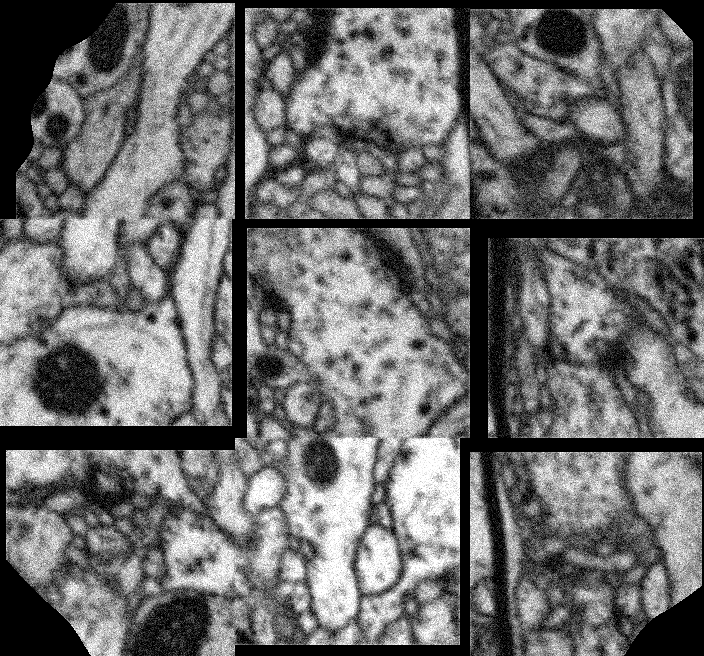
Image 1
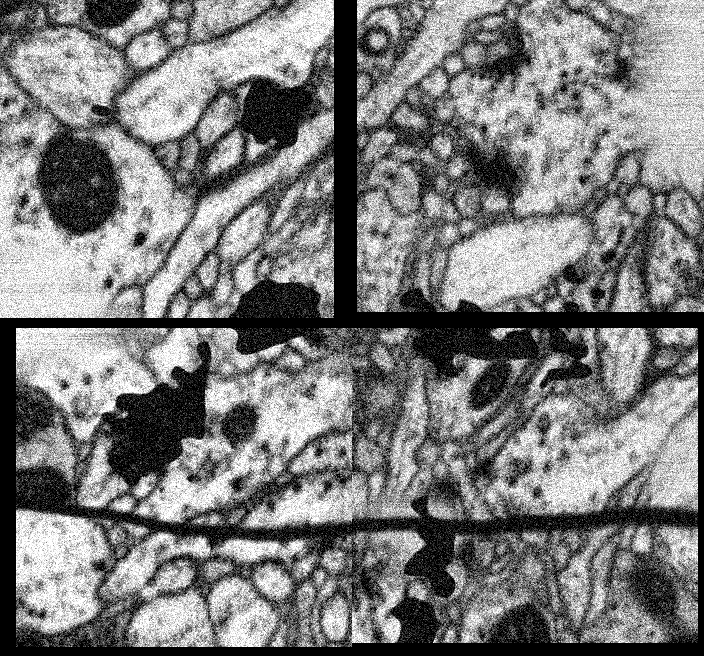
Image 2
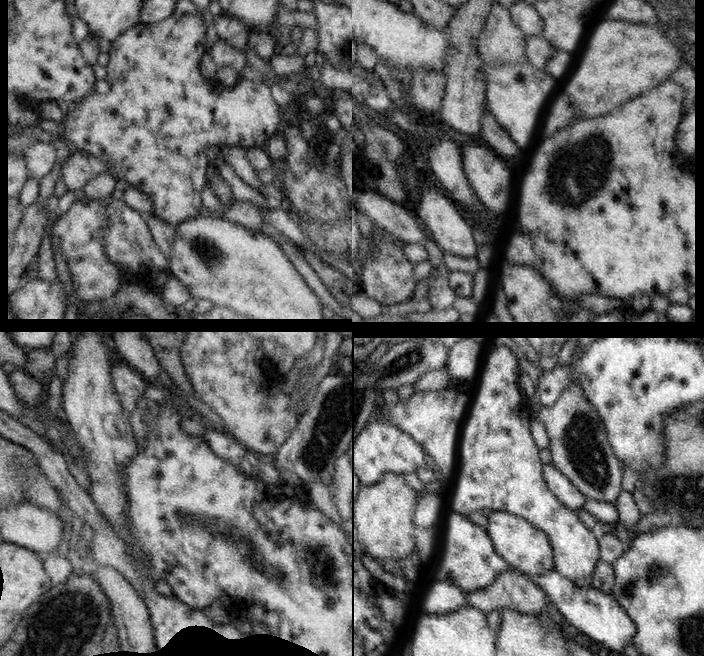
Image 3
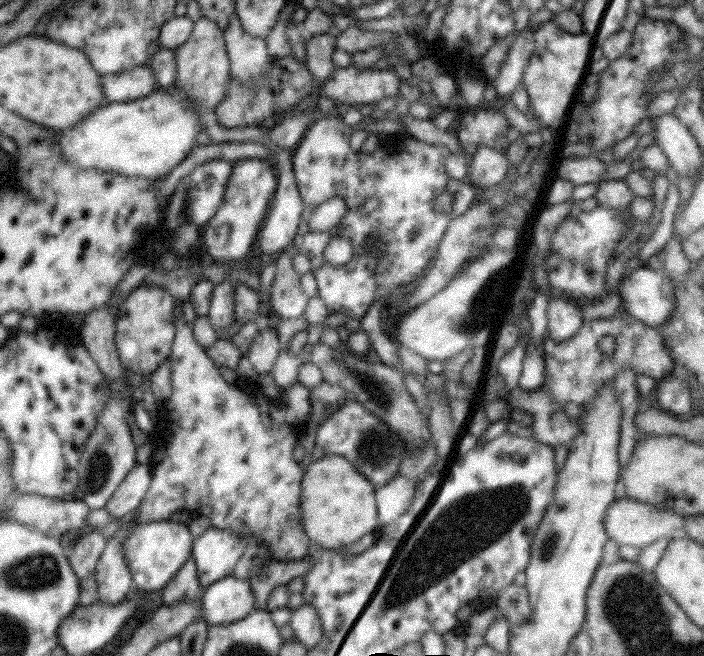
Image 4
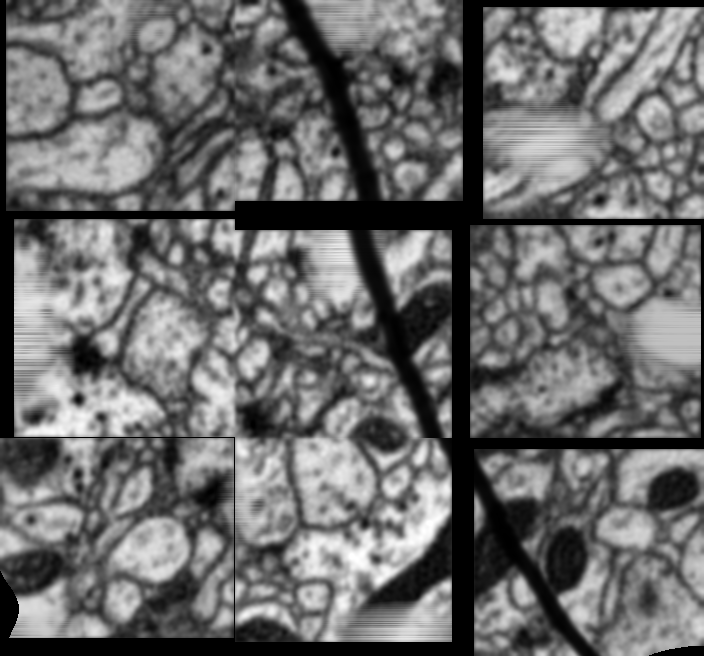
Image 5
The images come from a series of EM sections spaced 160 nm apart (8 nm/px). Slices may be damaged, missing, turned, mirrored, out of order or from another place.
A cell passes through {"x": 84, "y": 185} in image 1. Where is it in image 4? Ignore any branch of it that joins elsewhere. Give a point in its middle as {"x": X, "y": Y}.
{"x": 202, "y": 73}

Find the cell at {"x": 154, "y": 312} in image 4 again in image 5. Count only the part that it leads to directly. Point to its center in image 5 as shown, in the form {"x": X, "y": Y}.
{"x": 166, "y": 333}

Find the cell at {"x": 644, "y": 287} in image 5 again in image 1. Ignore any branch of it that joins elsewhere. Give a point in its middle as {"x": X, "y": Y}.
{"x": 592, "y": 117}

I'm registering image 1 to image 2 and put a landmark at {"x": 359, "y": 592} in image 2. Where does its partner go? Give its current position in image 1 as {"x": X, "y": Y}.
{"x": 538, "y": 552}

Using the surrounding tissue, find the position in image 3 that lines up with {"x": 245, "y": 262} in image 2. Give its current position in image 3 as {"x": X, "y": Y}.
{"x": 451, "y": 265}

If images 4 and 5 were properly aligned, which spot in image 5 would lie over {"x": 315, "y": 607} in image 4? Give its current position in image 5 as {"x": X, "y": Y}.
{"x": 328, "y": 585}

